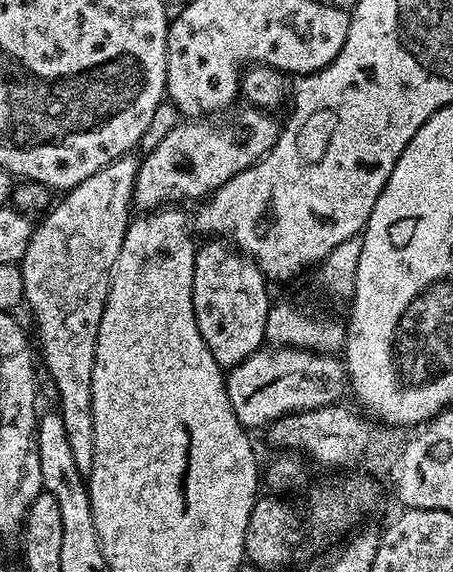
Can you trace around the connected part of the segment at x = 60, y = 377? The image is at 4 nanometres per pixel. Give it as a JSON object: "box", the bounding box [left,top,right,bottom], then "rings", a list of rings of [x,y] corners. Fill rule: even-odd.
{"box":[19,155,140,476],"rings":[[[123,155],[81,184],[66,191],[59,202],[50,207],[51,212],[32,229],[25,256],[19,263],[22,272],[24,301],[37,324],[39,342],[45,366],[55,384],[59,398],[59,413],[65,425],[69,448],[73,460],[84,476],[90,475],[93,466],[93,416],[92,416],[92,376],[96,360],[97,331],[108,288],[111,287],[112,270],[116,266],[117,254],[131,219],[136,176],[140,161],[134,155]]]}

